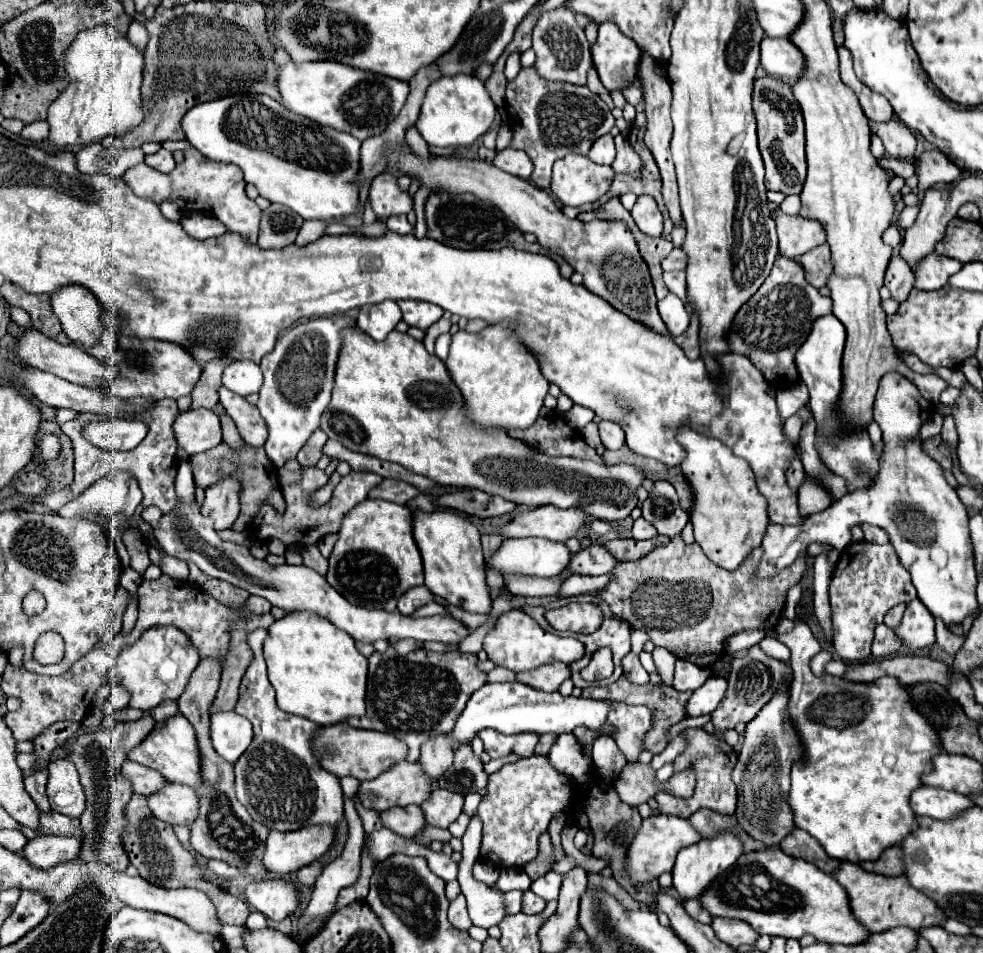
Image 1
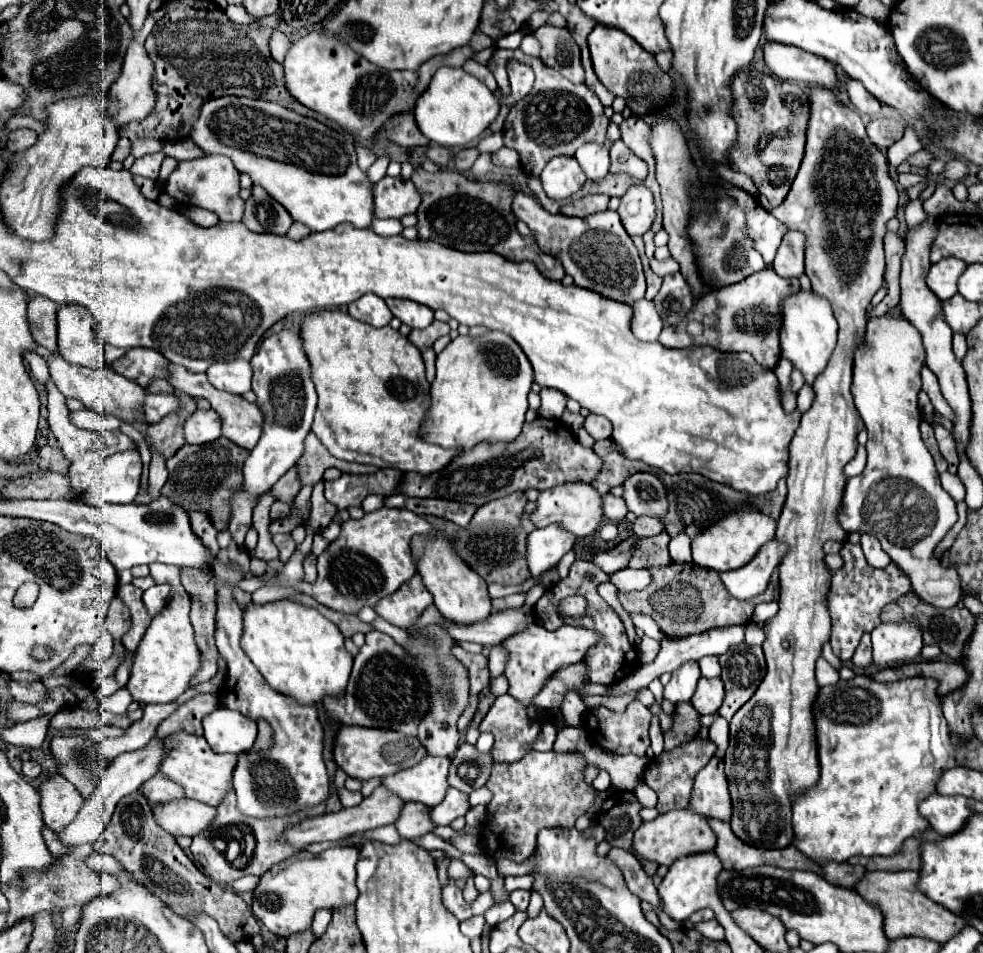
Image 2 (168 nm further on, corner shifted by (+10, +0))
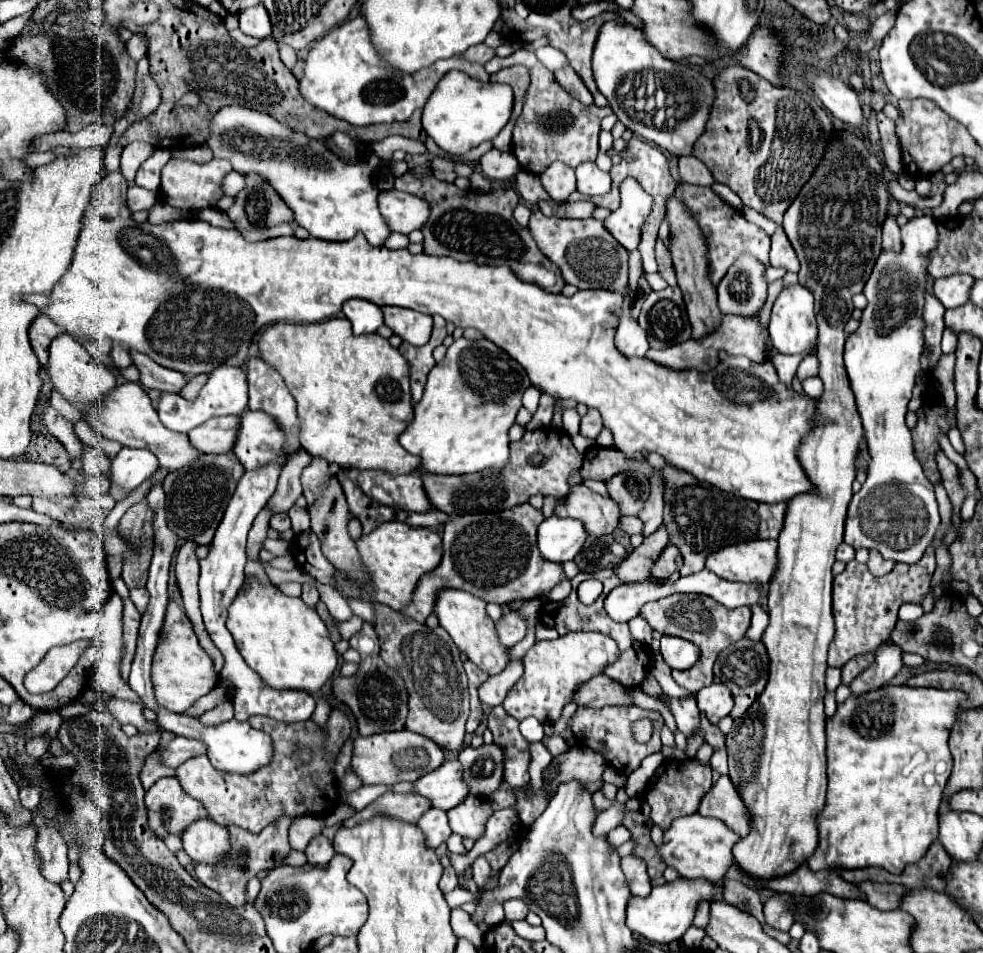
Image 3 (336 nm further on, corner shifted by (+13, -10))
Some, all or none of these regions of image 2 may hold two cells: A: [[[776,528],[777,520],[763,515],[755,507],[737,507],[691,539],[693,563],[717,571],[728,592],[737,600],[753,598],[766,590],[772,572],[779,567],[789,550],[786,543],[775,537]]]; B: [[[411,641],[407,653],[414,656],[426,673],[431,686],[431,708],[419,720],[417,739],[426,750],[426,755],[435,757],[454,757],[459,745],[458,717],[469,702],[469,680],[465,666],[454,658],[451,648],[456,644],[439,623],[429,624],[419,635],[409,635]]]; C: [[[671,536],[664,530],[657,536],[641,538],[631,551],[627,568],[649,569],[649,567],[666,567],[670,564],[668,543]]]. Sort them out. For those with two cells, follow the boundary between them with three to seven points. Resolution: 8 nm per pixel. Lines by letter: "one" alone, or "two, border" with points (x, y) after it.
A: two, border (775, 537), (764, 544), (743, 565), (719, 573)
B: one
C: one

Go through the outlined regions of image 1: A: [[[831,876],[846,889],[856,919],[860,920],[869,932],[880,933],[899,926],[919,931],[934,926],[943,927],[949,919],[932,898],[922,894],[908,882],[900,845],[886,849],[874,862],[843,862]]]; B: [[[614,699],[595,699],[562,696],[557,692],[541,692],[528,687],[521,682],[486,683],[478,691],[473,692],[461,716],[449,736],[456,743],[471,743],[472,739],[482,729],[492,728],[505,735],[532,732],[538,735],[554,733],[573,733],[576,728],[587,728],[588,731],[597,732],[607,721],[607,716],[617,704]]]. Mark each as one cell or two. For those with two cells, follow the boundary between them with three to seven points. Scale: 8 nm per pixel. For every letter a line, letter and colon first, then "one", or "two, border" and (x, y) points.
A: two, border (859, 864), (869, 871), (876, 871), (884, 875), (904, 875)
B: one

